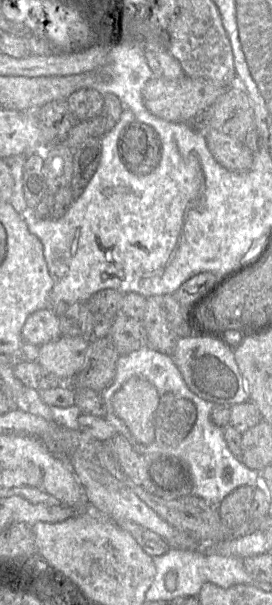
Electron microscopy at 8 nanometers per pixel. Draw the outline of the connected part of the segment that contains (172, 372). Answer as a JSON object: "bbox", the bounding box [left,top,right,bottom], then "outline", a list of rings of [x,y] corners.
{"bbox":[102,345,187,446],"outline":[[[149,345],[139,349],[138,351],[119,357],[117,361],[115,379],[113,383],[102,393],[105,403],[105,419],[115,427],[119,435],[122,435],[128,440],[131,446],[137,443],[128,435],[125,423],[115,414],[112,399],[114,394],[122,387],[122,385],[133,376],[143,377],[160,390],[173,391],[179,397],[183,397],[183,395],[185,395],[187,385],[180,370],[173,361],[173,357],[163,354]]]}

